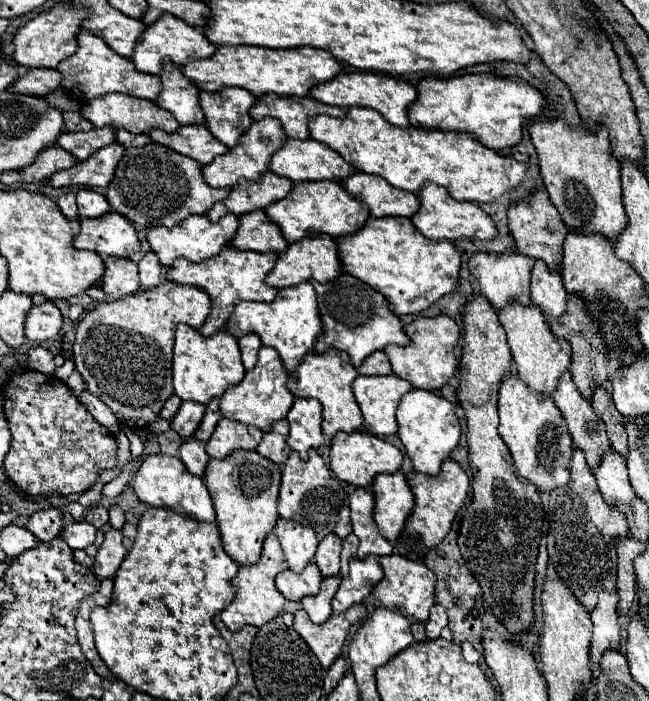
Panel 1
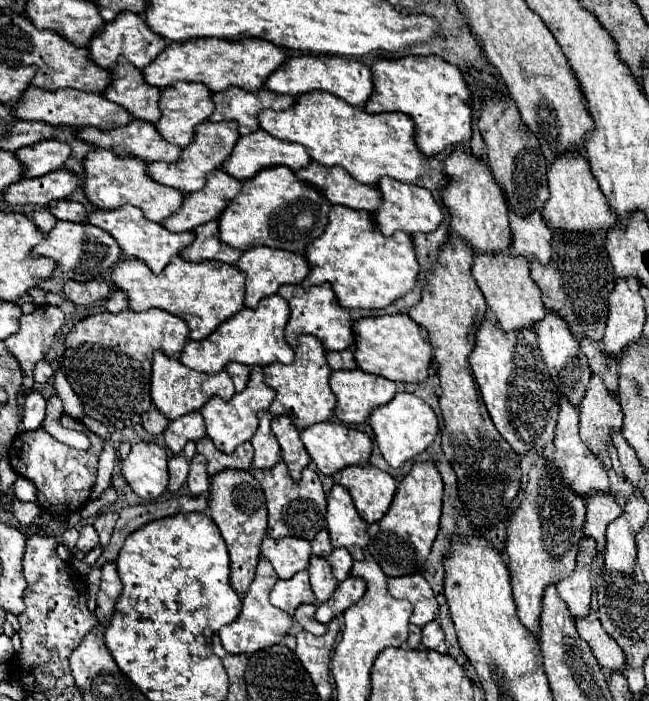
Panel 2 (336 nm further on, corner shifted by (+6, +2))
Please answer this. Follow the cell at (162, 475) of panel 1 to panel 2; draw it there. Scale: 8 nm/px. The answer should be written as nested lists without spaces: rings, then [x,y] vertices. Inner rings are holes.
[[[135,443],[131,453],[121,461],[121,475],[141,499],[153,501],[167,493],[169,469],[167,451],[155,443]]]

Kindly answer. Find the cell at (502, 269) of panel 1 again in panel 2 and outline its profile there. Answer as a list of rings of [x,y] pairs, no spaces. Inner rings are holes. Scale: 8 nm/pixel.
[[[457,149],[453,155],[445,159],[445,171],[451,177],[451,183],[441,189],[443,203],[451,213],[451,229],[465,239],[475,253],[503,253],[511,247],[511,229],[509,229],[509,209],[505,203],[505,195],[495,179],[487,163],[477,161],[469,153]]]

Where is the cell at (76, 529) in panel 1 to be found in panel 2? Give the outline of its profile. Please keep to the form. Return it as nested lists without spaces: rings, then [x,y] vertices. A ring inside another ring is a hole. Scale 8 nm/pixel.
[[[83,525],[81,531],[79,531],[77,549],[83,551],[83,553],[87,553],[87,551],[91,551],[97,543],[99,543],[99,535],[97,535],[95,527],[93,527],[93,525]]]

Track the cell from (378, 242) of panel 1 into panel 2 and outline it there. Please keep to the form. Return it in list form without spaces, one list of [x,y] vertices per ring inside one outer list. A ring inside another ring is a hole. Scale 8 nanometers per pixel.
[[[333,205],[329,211],[329,223],[323,231],[323,235],[313,241],[309,245],[309,249],[305,251],[311,259],[311,275],[301,283],[305,287],[311,285],[321,285],[323,281],[331,283],[333,291],[337,293],[339,305],[353,309],[353,307],[361,307],[361,309],[385,309],[387,305],[391,305],[395,299],[411,293],[417,285],[417,277],[419,277],[419,261],[415,255],[415,245],[411,235],[397,231],[391,237],[381,235],[381,231],[377,229],[373,215],[367,211],[357,211],[351,207],[343,207],[343,205]]]

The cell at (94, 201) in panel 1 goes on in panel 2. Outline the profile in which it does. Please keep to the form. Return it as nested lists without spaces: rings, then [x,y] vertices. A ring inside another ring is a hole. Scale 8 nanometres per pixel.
[[[61,199],[55,205],[49,205],[49,211],[63,221],[73,221],[73,223],[87,223],[87,209],[71,199]]]

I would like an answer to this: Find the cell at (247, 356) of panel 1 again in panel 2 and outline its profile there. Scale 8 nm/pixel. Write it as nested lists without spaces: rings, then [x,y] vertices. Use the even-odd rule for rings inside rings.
[[[229,363],[229,365],[225,367],[225,371],[231,375],[231,379],[233,379],[233,383],[235,383],[235,389],[237,389],[237,391],[243,391],[245,385],[247,385],[251,367],[249,367],[249,365],[241,365],[241,363]]]

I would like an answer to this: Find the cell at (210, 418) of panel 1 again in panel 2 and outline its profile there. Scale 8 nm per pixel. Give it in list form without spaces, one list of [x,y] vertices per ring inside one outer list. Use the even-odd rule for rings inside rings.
[[[179,453],[169,459],[169,491],[177,491],[185,481],[187,481],[187,471],[189,471],[189,459],[185,453]]]

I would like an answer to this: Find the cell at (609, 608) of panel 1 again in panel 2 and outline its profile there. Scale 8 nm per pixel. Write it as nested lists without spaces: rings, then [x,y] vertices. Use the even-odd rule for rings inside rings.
[[[583,537],[579,543],[577,569],[565,581],[557,583],[557,593],[567,603],[571,617],[575,619],[587,617],[591,613],[591,593],[593,593],[591,569],[595,555],[597,555],[597,543],[591,537]]]

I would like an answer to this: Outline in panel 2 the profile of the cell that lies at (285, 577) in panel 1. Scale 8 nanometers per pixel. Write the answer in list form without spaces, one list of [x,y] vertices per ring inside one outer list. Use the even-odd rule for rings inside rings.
[[[299,571],[295,573],[295,577],[287,581],[277,581],[275,587],[271,589],[271,603],[287,611],[289,615],[293,615],[301,603],[315,603],[315,597],[309,585],[309,573]]]

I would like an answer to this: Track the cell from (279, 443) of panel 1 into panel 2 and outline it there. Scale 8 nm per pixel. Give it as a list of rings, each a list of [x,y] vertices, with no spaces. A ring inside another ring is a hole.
[[[269,411],[259,413],[259,429],[251,439],[255,449],[253,457],[255,469],[269,469],[281,461],[281,445],[277,443],[277,437],[271,431],[271,419],[273,415]]]

